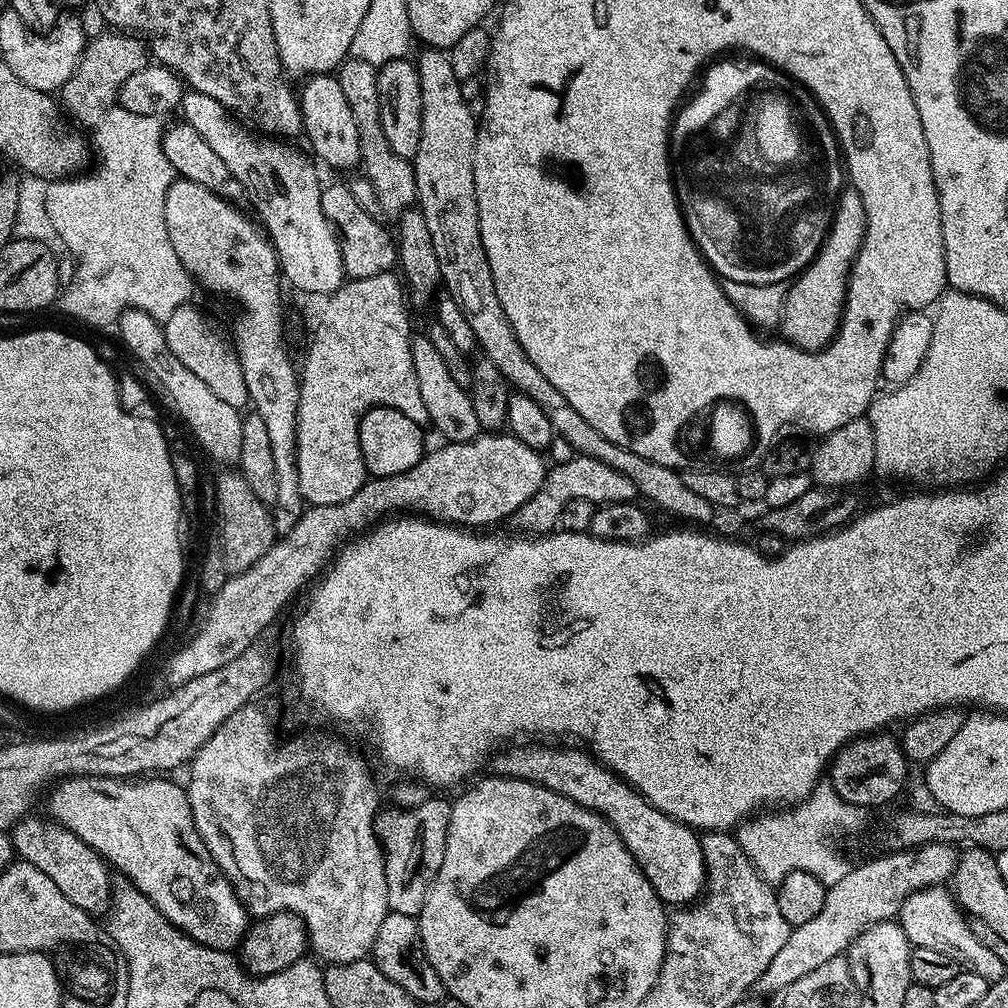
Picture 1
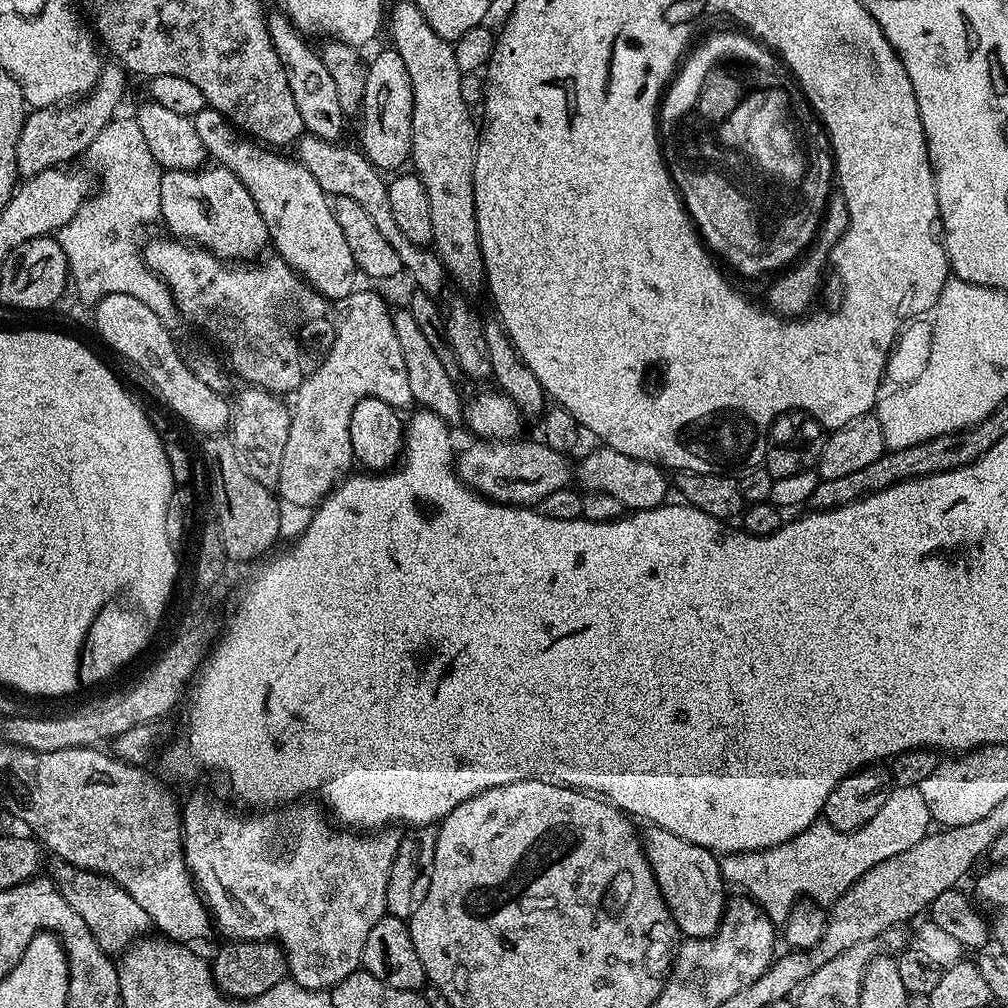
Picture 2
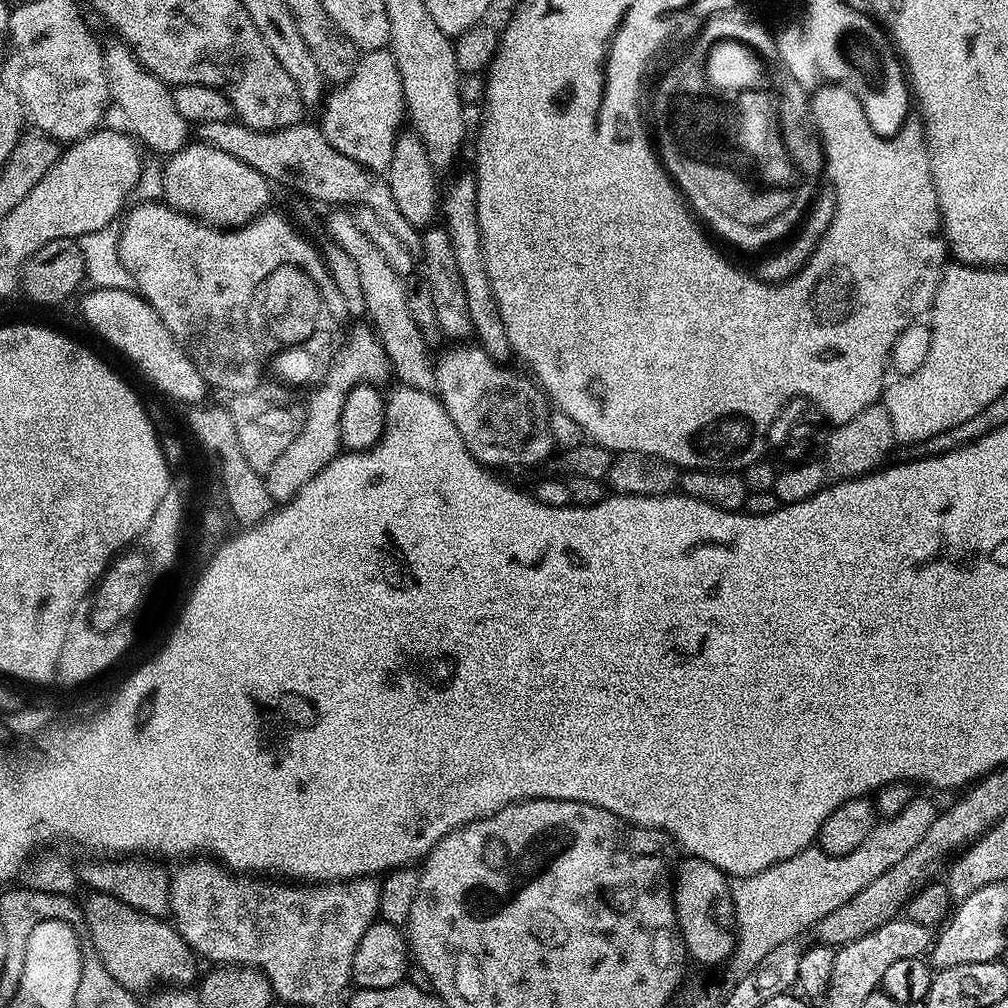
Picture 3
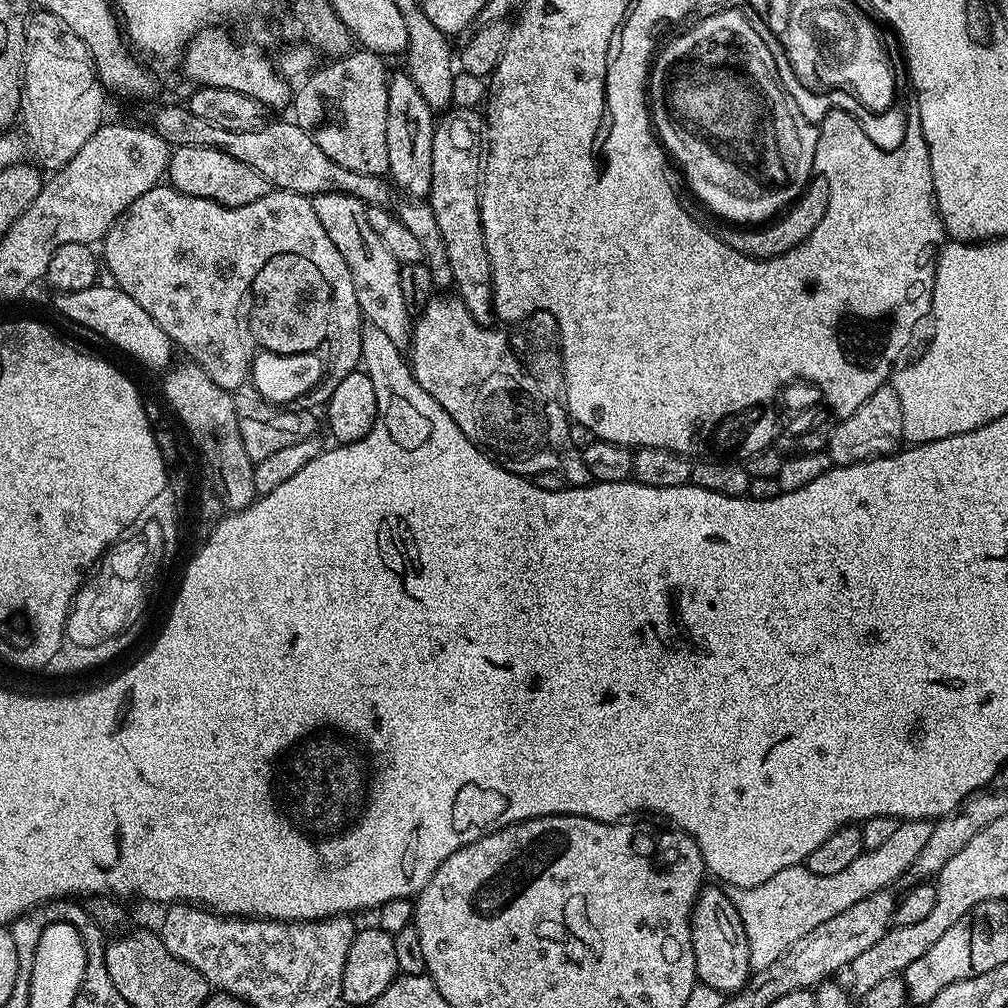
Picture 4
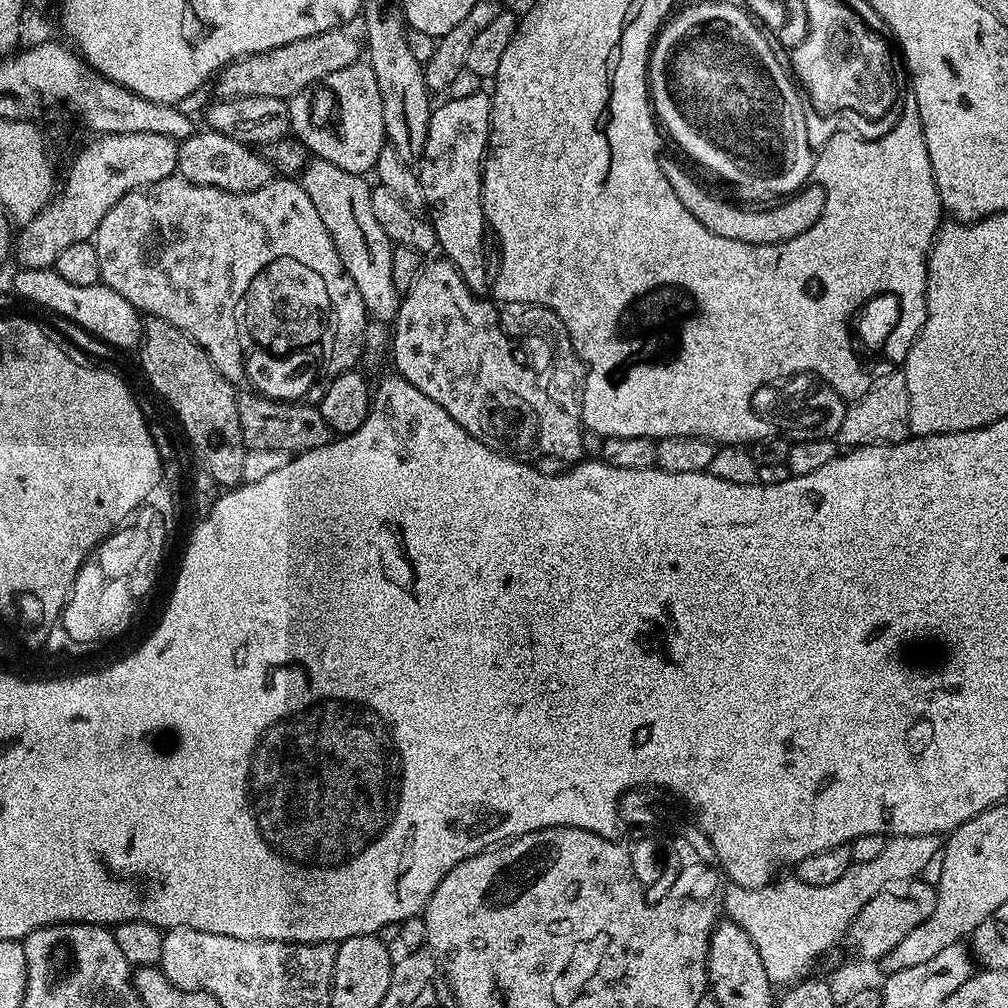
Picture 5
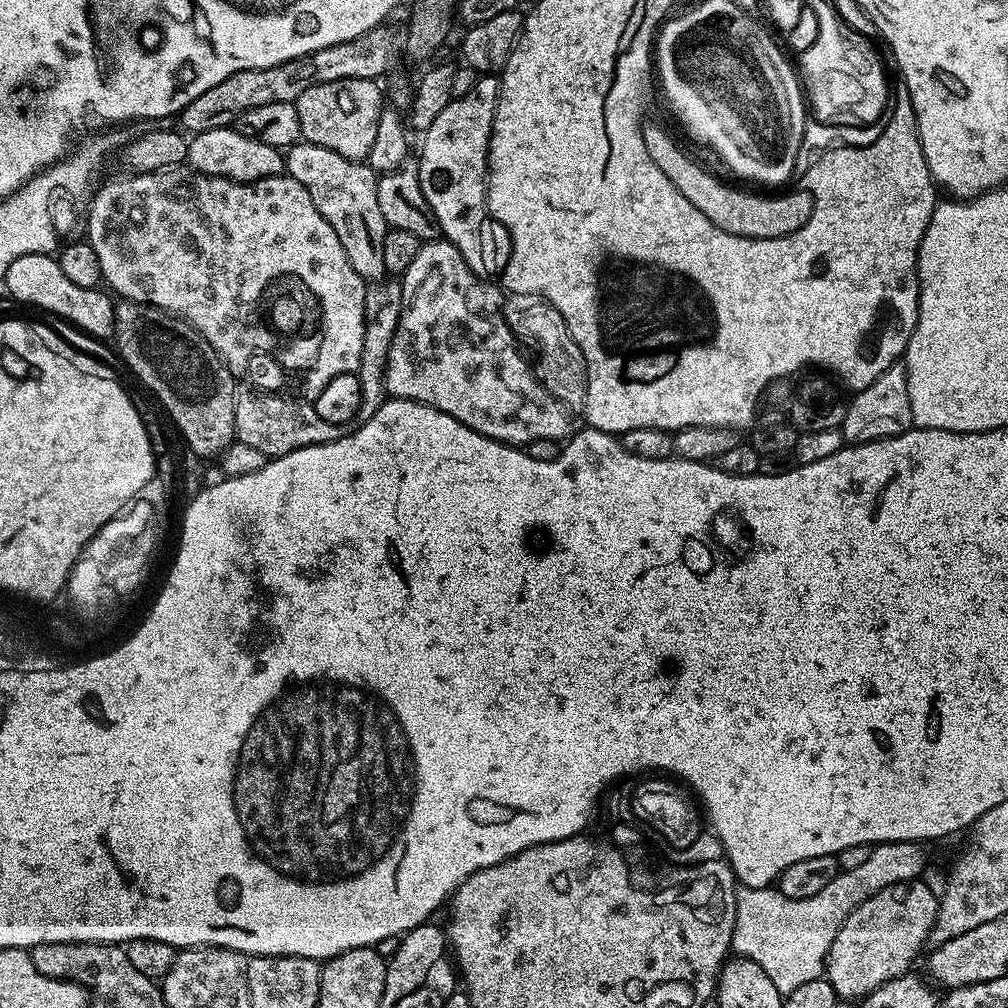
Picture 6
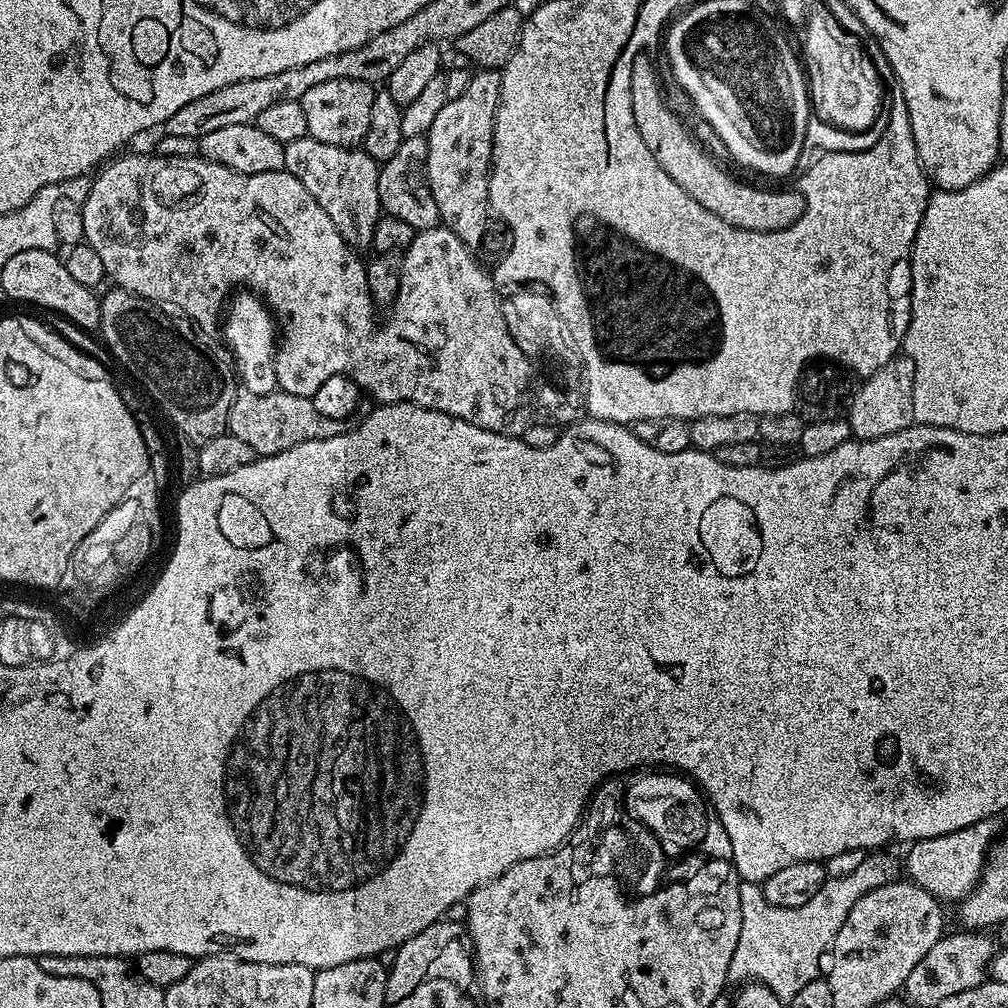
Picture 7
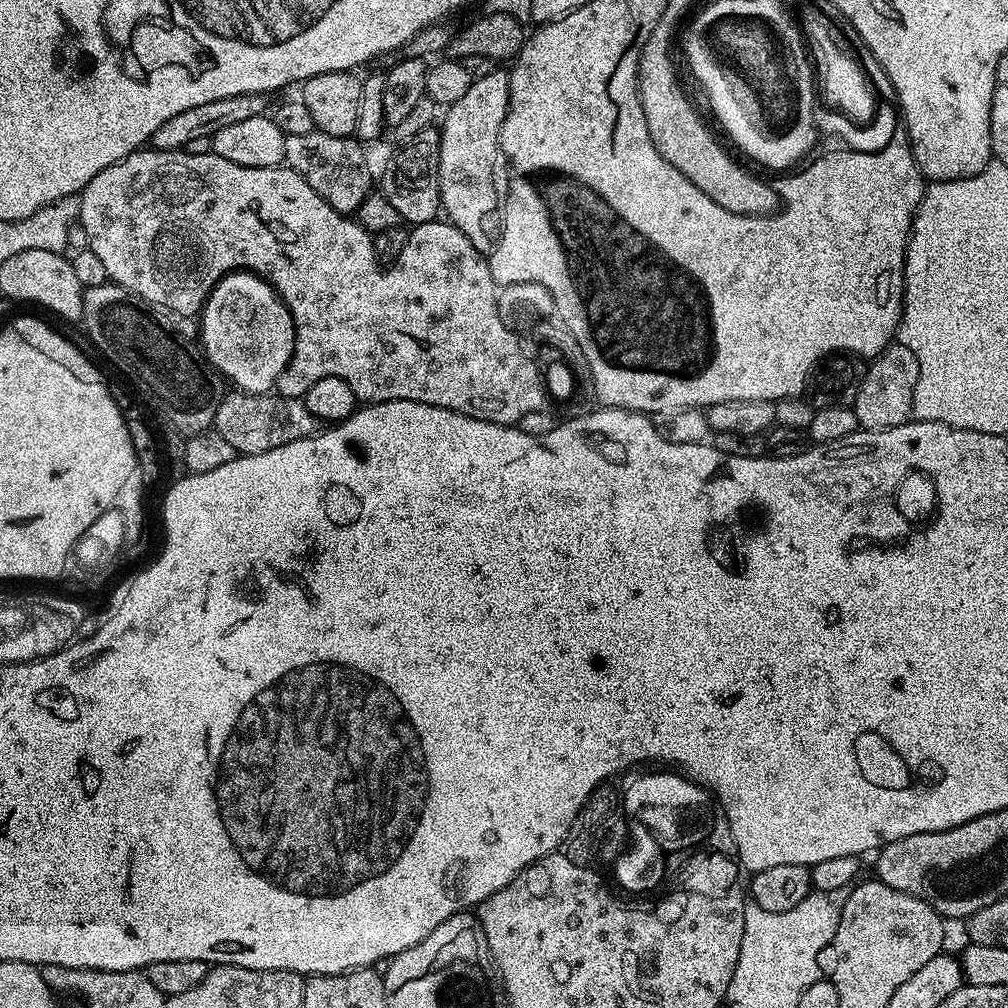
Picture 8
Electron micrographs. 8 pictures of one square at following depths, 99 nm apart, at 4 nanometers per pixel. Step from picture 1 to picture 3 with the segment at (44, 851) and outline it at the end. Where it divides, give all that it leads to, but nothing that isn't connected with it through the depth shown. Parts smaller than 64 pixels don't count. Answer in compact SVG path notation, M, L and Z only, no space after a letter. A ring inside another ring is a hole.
M89 891L87 895L88 897L82 900L84 921L88 927L86 940L94 946L98 958L102 958L102 966L106 966L106 971L110 973L110 978L114 978L114 982L118 982L127 992L133 994L141 994L140 992L147 988L155 989L156 983L160 983L160 986L192 986L197 983L197 953L192 951L192 947L178 935L167 919L146 914L106 892Z

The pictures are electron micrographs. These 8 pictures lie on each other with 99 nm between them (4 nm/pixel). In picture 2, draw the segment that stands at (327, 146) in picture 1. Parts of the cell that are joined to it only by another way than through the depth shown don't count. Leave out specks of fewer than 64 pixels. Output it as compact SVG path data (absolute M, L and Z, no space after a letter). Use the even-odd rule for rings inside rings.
M272 10L267 13L270 42L274 42L274 50L282 62L282 70L286 70L286 82L290 86L290 94L294 94L294 106L298 106L298 114L302 114L304 131L307 135L317 136L333 142L341 139L346 117L342 106L338 106L338 93L334 87L334 77L326 70L326 62L322 62L319 51L311 48L303 33L297 31L294 22L285 12Z

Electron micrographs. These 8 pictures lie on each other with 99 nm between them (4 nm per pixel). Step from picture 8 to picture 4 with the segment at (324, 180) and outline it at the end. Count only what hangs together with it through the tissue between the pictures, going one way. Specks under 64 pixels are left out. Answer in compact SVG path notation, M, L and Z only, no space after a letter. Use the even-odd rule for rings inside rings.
M341 192L318 194L311 197L311 201L314 214L318 214L318 222L322 222L330 242L338 246L338 254L342 254L342 258L346 258L346 266L350 266L350 278L354 278L354 294L358 294L358 306L363 319L371 327L384 331L392 339L394 346L401 350L407 349L412 338L414 316L408 311L406 298L402 298L402 266L394 258L394 254L386 250L382 238L374 234L364 201Z

